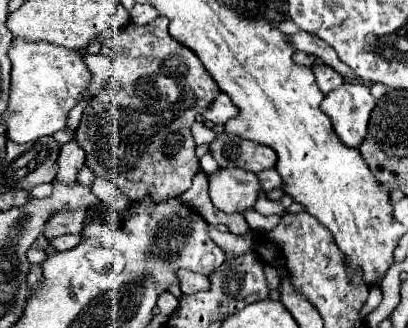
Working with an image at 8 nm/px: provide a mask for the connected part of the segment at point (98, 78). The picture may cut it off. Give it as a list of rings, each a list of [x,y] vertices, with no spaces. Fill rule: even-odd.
[[[97,53],[97,55],[85,55],[83,59],[85,59],[85,63],[87,63],[87,67],[89,67],[91,75],[93,75],[91,85],[85,91],[85,97],[91,97],[91,95],[101,93],[103,83],[111,77],[111,59],[105,57],[105,55],[101,55],[101,53]]]

